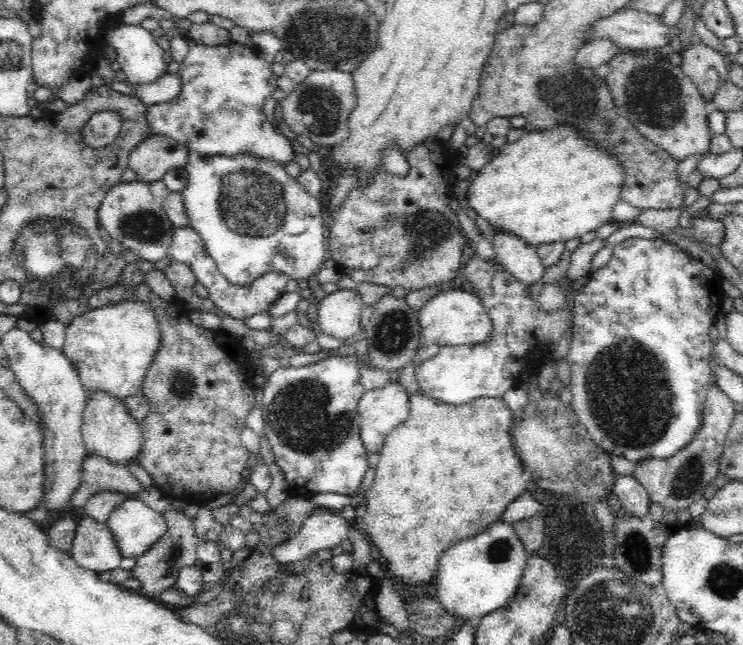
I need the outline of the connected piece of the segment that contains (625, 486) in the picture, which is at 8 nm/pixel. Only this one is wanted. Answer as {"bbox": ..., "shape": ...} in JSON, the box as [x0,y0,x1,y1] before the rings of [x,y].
{"bbox":[613,475,650,518],"shape":[[[616,475],[613,492],[631,516],[642,518],[646,514],[650,497],[648,497],[648,491],[642,487],[642,483],[638,482],[636,477]]]}

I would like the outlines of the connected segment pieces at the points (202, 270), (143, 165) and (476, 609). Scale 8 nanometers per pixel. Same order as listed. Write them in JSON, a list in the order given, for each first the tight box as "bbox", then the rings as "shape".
[{"bbox":[169,226,290,320],"shape":[[[190,226],[175,228],[169,256],[180,263],[188,264],[192,273],[196,276],[197,282],[206,287],[209,299],[214,305],[224,314],[238,320],[267,312],[270,306],[285,292],[285,287],[290,280],[285,273],[271,271],[247,286],[231,284],[219,272],[215,260],[210,257],[210,254],[204,248],[203,239]]]},{"bbox":[127,135,188,183],"shape":[[[164,135],[146,137],[129,154],[127,167],[137,174],[143,183],[156,182],[168,170],[186,167],[188,147]]]},{"bbox":[437,522,528,621],"shape":[[[494,522],[476,536],[450,548],[440,556],[437,576],[437,601],[451,615],[462,620],[477,621],[483,616],[504,608],[513,597],[522,578],[528,555],[511,524]]]}]

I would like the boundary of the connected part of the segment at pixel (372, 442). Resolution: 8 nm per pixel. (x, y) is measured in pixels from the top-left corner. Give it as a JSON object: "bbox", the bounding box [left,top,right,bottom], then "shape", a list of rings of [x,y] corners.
{"bbox":[357,382,409,455],"shape":[[[399,382],[362,395],[357,406],[359,435],[369,455],[380,452],[390,432],[408,418],[409,395]]]}

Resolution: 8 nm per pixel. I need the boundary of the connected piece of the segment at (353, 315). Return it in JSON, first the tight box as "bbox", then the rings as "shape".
{"bbox":[317,289,364,341],"shape":[[[338,289],[322,294],[318,303],[317,329],[342,341],[358,332],[364,306],[356,290]]]}

